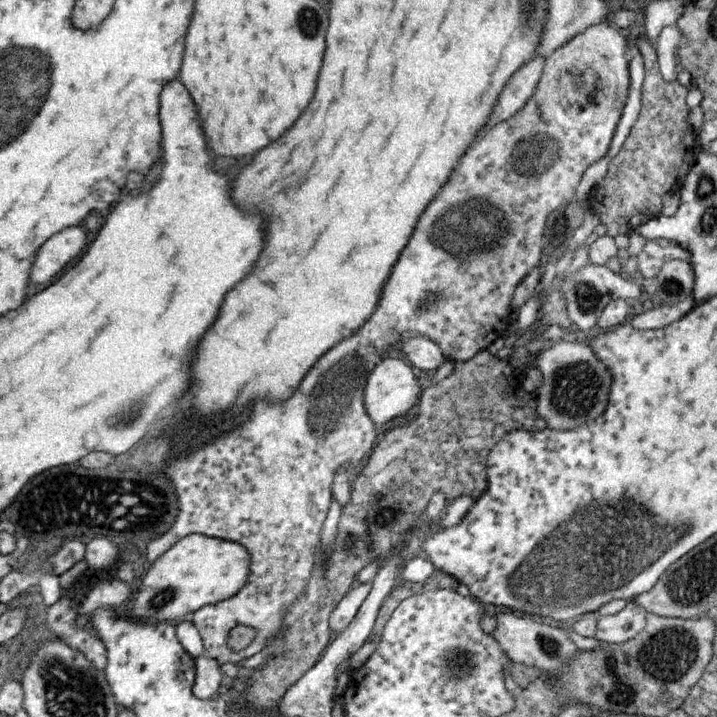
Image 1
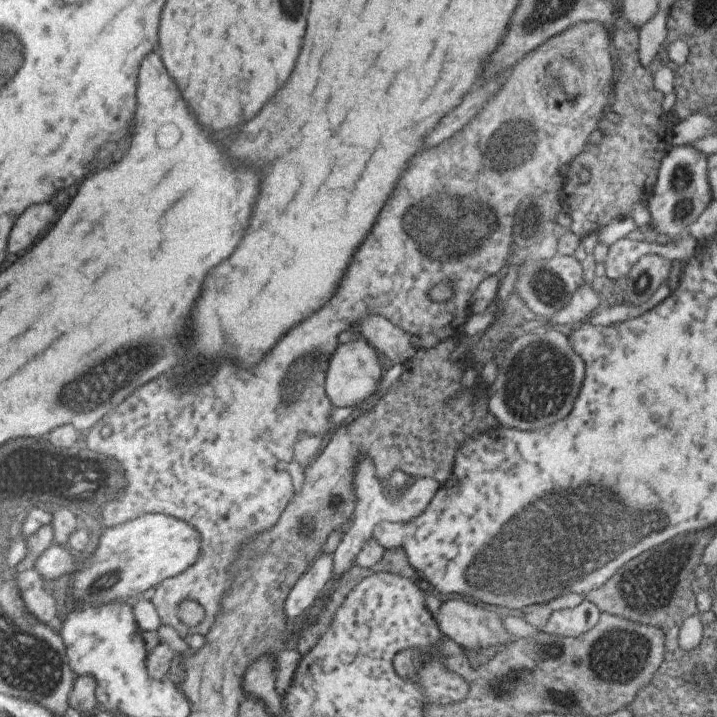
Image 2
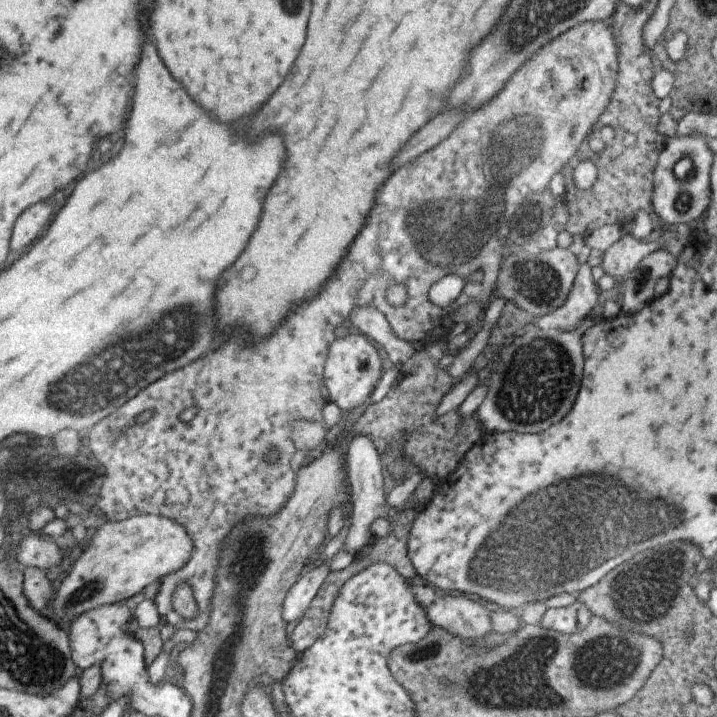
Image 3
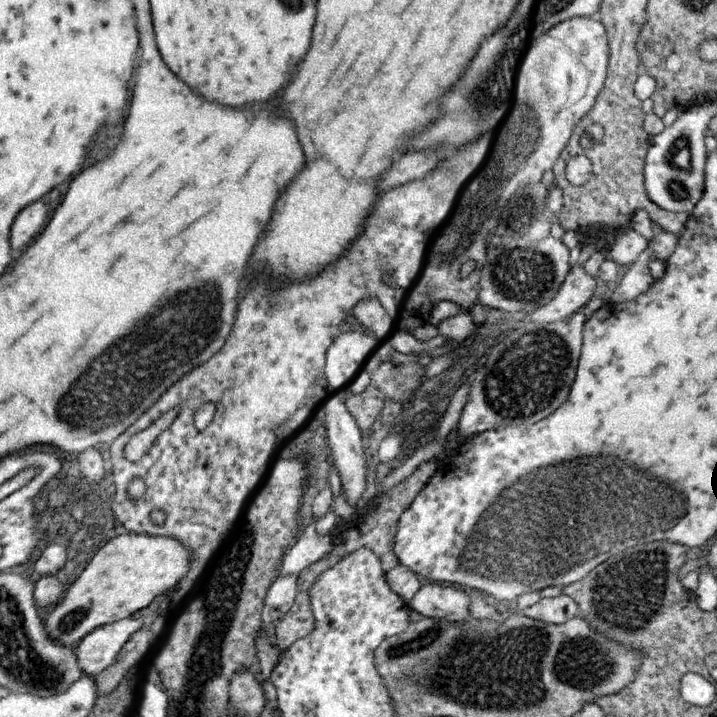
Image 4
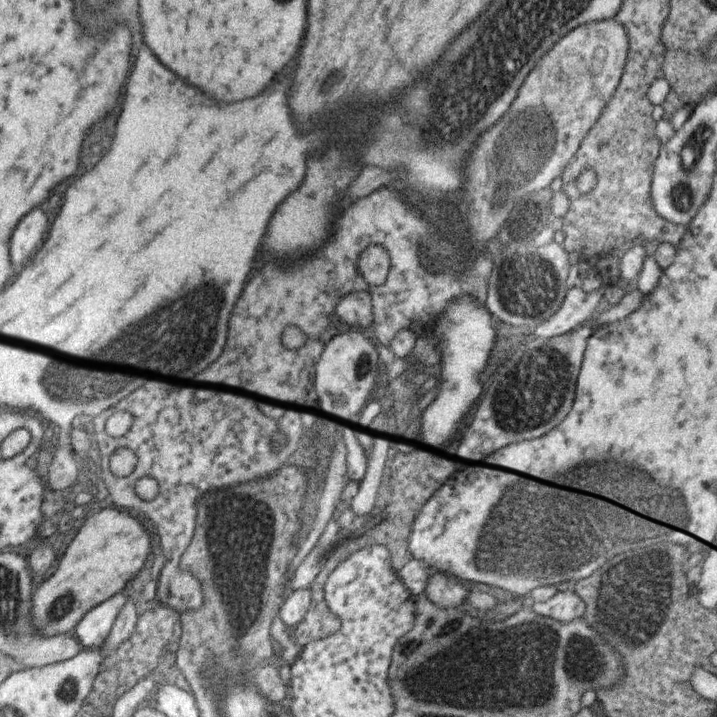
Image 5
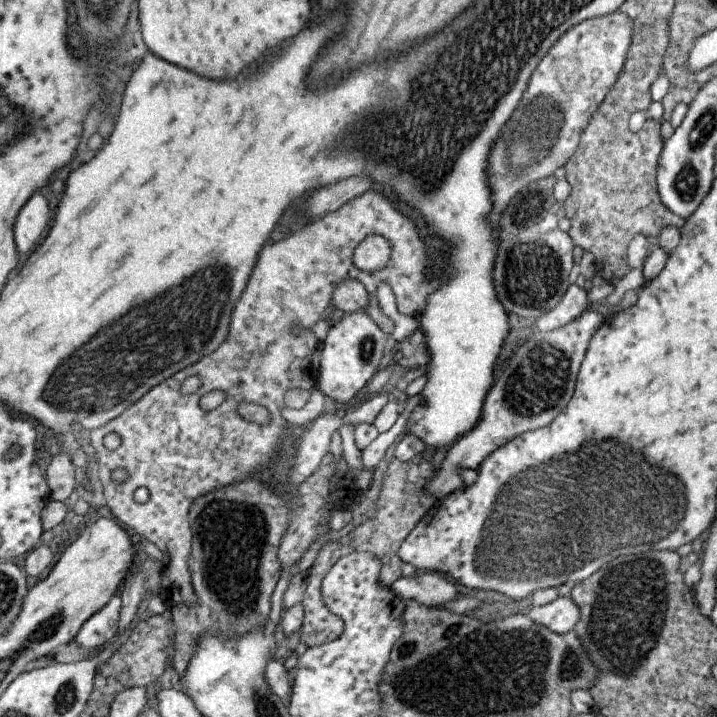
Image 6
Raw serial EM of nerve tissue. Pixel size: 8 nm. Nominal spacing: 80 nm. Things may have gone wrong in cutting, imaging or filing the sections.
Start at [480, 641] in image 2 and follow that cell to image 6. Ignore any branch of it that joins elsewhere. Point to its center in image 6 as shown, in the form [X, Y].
[433, 590]

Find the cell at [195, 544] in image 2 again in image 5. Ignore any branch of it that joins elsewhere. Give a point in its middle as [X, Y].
[111, 551]

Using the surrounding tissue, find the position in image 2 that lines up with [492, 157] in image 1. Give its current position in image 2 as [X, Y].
[467, 148]

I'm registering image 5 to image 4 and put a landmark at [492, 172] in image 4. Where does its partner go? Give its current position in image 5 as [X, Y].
[499, 183]

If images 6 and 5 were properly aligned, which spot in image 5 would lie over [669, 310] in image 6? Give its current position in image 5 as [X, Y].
[667, 318]

